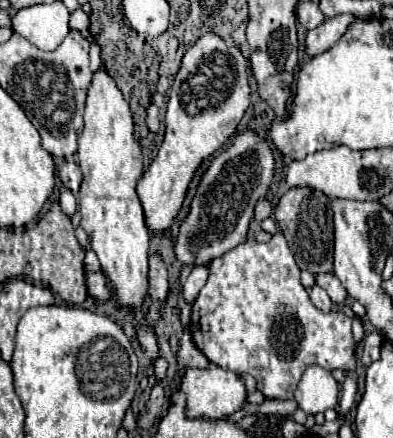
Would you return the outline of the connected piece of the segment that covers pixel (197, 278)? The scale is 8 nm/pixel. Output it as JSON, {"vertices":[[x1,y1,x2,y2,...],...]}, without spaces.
{"vertices":[[194,267,194,271,188,275,188,279,184,283,184,289,182,289,182,295,184,295,186,303,194,303,200,289,206,283,206,279,208,279,208,269,206,267]]}

